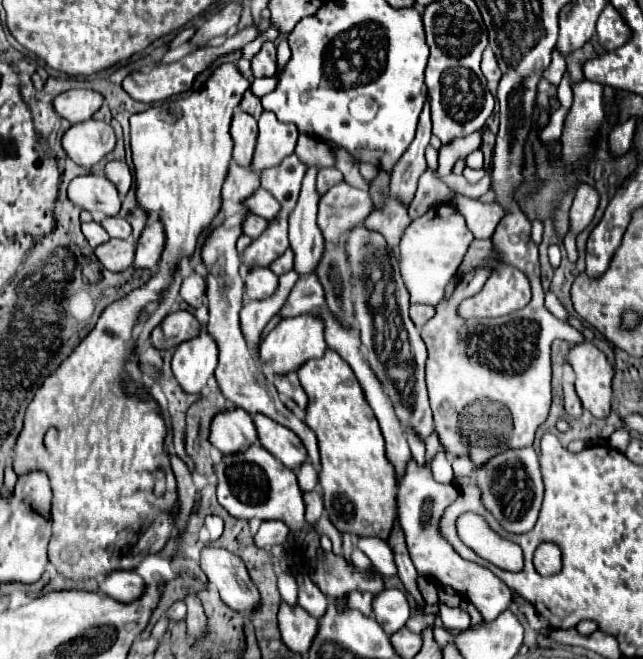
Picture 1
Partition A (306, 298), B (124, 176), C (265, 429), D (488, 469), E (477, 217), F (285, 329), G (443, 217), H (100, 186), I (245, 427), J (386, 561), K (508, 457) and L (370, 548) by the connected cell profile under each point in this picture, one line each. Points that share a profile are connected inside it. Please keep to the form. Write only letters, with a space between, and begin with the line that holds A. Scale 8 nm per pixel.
A
B
C
D K
E
F
G
H
I
J L

